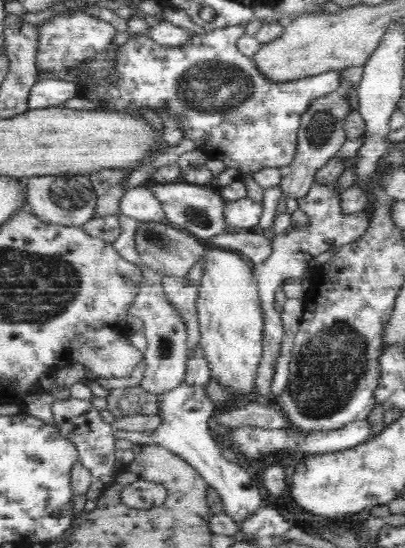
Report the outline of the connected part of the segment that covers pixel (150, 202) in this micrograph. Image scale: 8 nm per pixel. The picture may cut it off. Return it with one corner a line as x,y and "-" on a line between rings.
144,185
125,192
120,200
119,212
128,218
134,218
137,222
166,222
167,220
158,197
154,197
148,186

